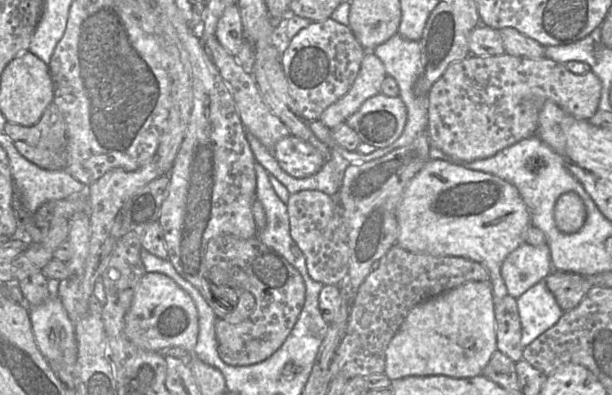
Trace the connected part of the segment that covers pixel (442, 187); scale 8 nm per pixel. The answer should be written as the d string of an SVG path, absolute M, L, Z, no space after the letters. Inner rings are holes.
M429 159L423 168L411 179L411 181L406 186L397 207L396 216L399 226L399 236L396 244L398 244L400 247L414 253L425 253L433 256L457 256L476 261L482 264L489 273L489 281L492 287L495 302L508 295L506 284L503 280L503 277L501 276L501 265L504 259L524 242L525 231L531 224L530 211L514 185L496 175L482 172L481 170L468 169L462 163L446 159Z

